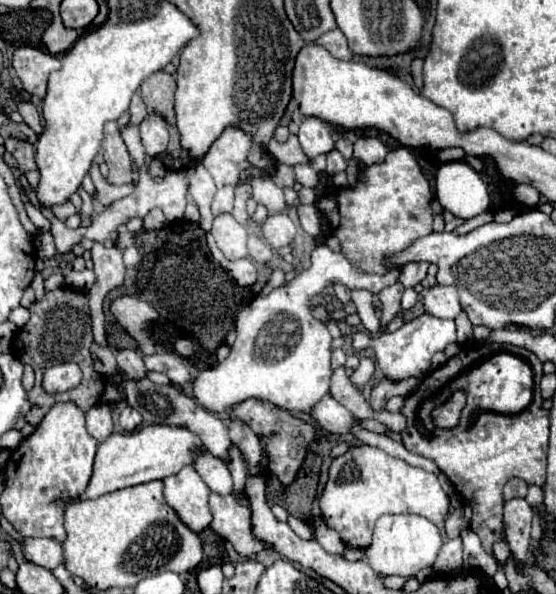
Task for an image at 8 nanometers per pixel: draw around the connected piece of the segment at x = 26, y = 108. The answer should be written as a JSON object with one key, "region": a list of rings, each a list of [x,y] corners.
{"region":[[[18,97],[18,111],[20,111],[20,115],[24,117],[24,123],[26,125],[30,125],[38,135],[42,135],[42,131],[44,131],[44,127],[42,127],[42,123],[40,123],[40,115],[38,115],[38,109],[28,101],[22,101],[20,97]]]}

